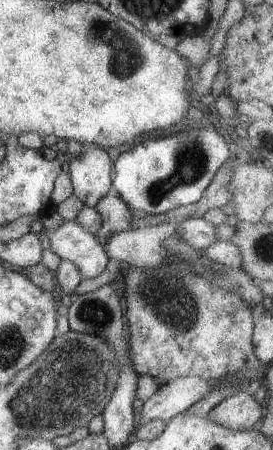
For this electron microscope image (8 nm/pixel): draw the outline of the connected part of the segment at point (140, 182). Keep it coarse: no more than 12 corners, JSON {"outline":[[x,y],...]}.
{"outline":[[184,132],[116,152],[113,188],[130,210],[196,203],[234,149]]}

